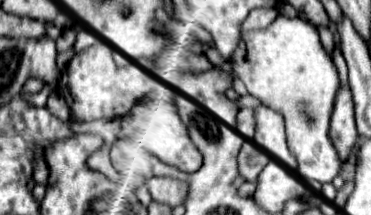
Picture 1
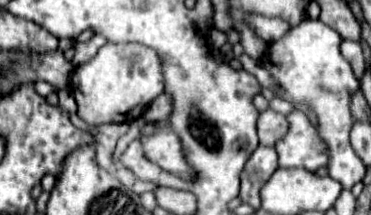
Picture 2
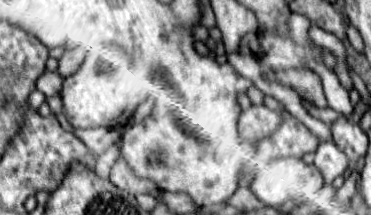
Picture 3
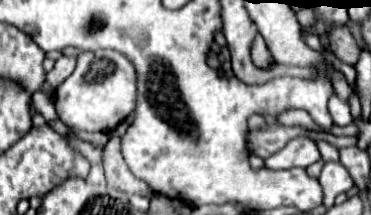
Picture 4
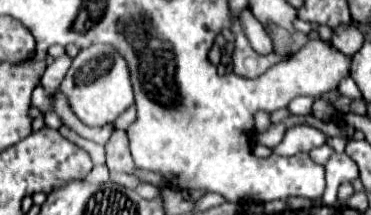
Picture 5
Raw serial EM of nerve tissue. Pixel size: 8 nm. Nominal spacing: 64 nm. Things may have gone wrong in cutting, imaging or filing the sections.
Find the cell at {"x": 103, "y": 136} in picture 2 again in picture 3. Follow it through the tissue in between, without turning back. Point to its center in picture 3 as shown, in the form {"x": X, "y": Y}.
{"x": 99, "y": 140}

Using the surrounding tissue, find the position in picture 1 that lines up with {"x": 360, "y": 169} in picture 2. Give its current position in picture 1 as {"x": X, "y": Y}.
{"x": 337, "y": 168}

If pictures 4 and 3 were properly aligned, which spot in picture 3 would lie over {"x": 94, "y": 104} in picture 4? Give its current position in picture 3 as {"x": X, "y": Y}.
{"x": 100, "y": 101}

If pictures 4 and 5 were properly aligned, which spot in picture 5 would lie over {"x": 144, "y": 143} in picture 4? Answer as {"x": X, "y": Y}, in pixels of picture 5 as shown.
{"x": 146, "y": 136}

